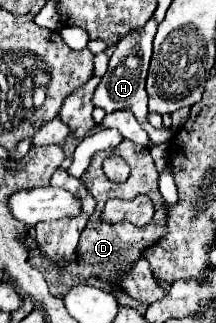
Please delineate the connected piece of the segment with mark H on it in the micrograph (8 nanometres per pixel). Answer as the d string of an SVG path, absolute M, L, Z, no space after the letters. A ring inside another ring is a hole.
M151 17L141 31L131 31L129 35L125 35L115 45L109 69L103 75L103 81L101 81L101 85L97 87L97 91L93 95L93 105L101 107L105 113L113 113L113 111L119 111L119 109L131 109L135 113L135 117L139 119L139 123L143 125L143 129L149 133L151 147L167 143L171 139L171 131L169 129L155 129L145 119L147 113L149 113L147 111L145 79L147 79L147 69L149 69L149 59L151 59L151 47L153 47L155 33L157 33L157 21Z

